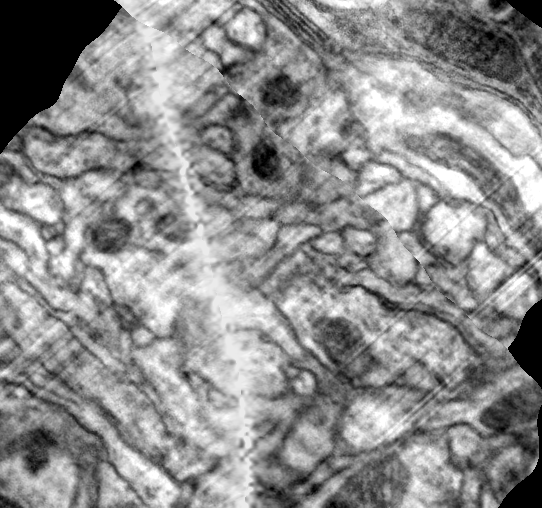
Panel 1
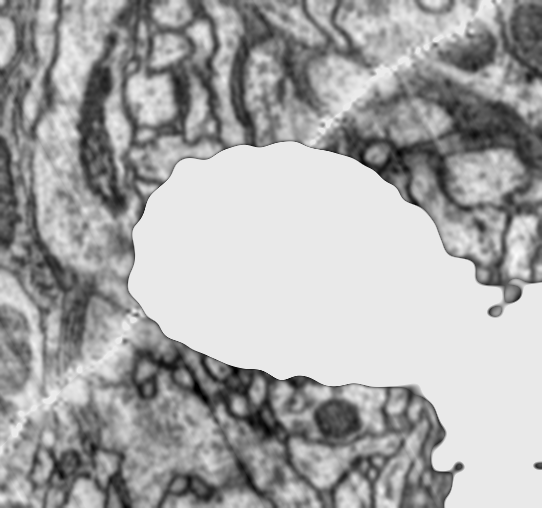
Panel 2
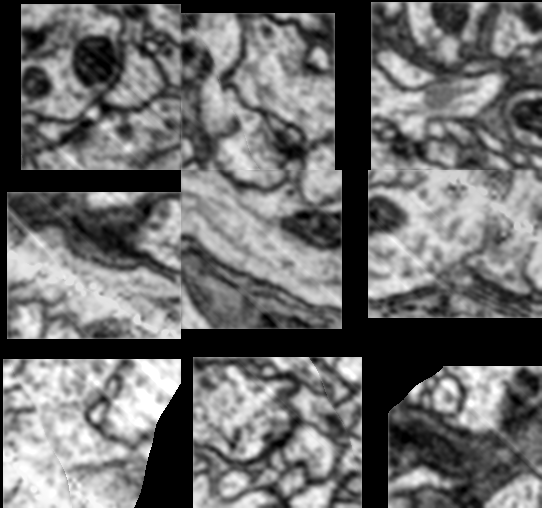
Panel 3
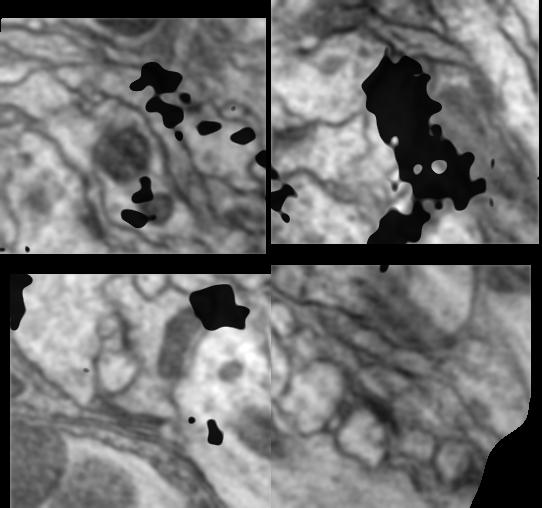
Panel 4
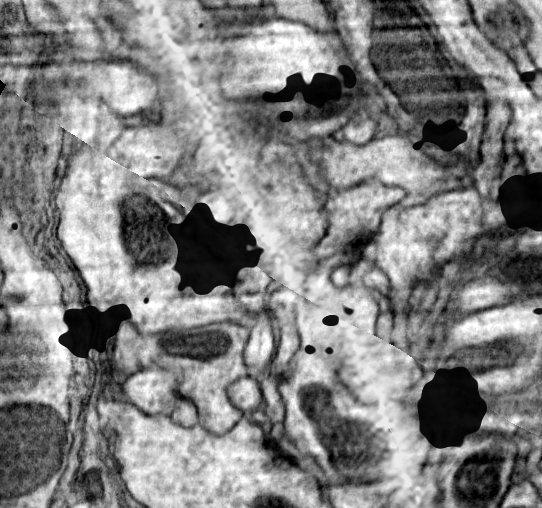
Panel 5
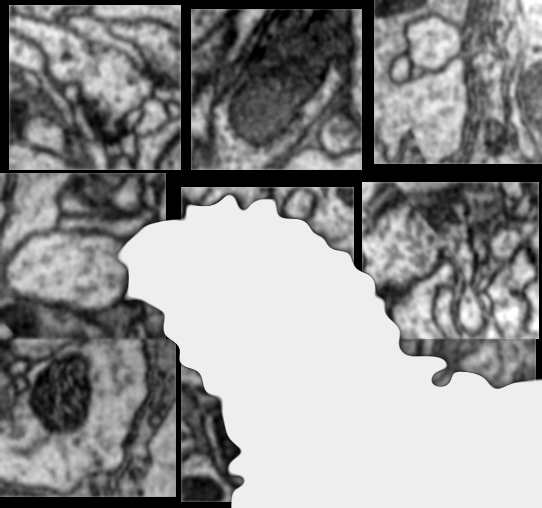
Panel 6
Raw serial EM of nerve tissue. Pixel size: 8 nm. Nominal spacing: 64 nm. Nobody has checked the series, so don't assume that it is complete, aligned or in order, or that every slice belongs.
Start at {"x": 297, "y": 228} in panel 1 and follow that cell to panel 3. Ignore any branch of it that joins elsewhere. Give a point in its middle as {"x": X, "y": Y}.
{"x": 266, "y": 478}

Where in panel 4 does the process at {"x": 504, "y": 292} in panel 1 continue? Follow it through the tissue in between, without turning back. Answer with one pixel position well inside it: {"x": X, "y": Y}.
{"x": 452, "y": 458}

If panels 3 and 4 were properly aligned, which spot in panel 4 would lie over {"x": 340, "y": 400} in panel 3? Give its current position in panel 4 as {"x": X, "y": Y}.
{"x": 217, "y": 211}

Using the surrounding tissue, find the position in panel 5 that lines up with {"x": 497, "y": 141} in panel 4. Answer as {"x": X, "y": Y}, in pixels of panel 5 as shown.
{"x": 428, "y": 59}

